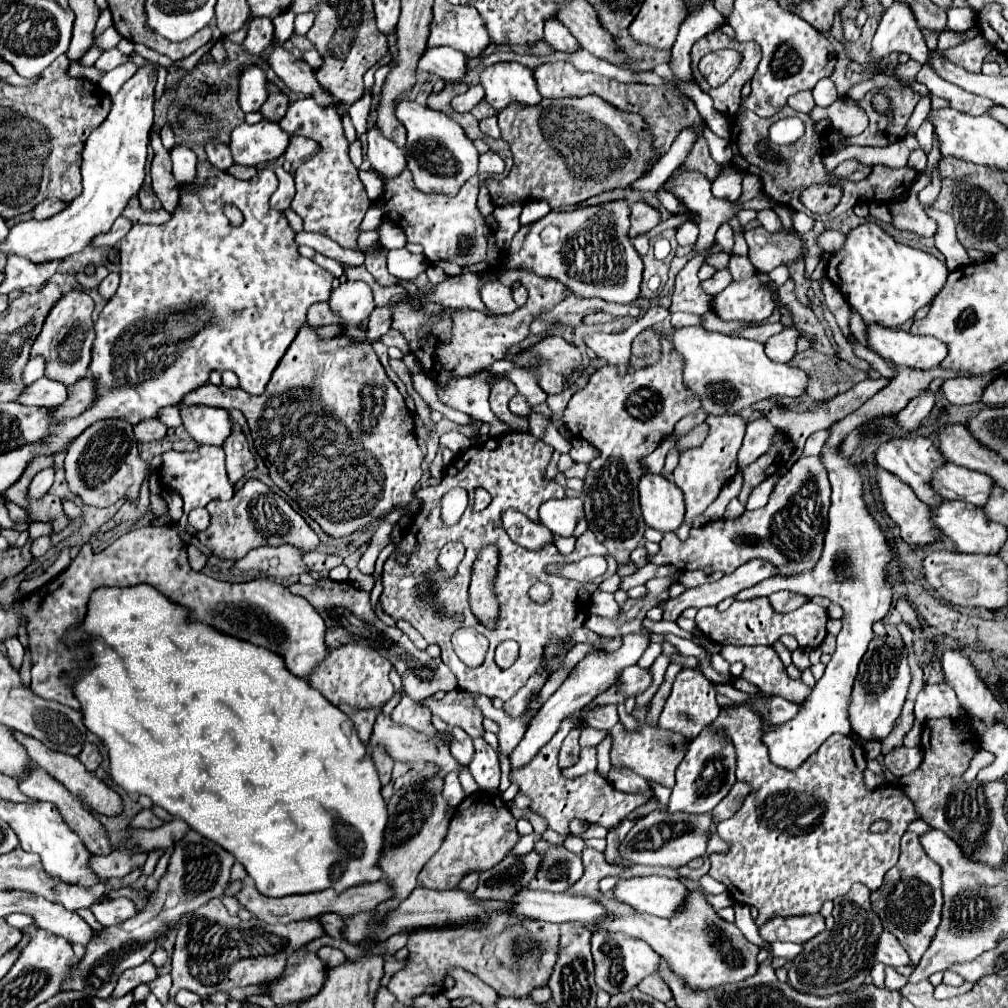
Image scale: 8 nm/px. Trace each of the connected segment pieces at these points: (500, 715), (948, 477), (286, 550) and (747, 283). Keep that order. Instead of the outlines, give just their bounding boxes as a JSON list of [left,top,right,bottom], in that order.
[[474,692,541,758],[933,462,995,508],[237,544,327,580],[713,256,775,322]]

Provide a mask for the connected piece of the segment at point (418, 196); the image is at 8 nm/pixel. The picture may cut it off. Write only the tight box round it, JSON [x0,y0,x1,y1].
[375,152,505,276]

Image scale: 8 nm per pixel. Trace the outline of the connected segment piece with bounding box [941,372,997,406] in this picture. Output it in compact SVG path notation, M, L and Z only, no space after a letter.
M989 372L989 378L975 376L975 378L955 378L955 380L945 380L941 386L941 396L955 406L961 404L973 404L981 400L981 394L985 386L997 376L997 372Z

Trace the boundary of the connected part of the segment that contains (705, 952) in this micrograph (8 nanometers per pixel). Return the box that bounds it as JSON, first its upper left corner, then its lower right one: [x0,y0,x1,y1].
[571,846,759,990]

